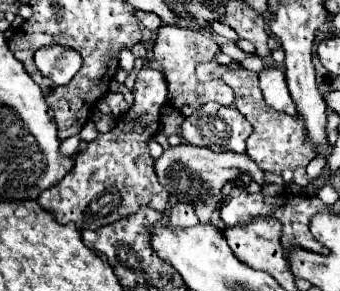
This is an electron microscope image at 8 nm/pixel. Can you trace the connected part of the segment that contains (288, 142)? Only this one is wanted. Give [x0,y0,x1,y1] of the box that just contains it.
[195,62,317,174]

